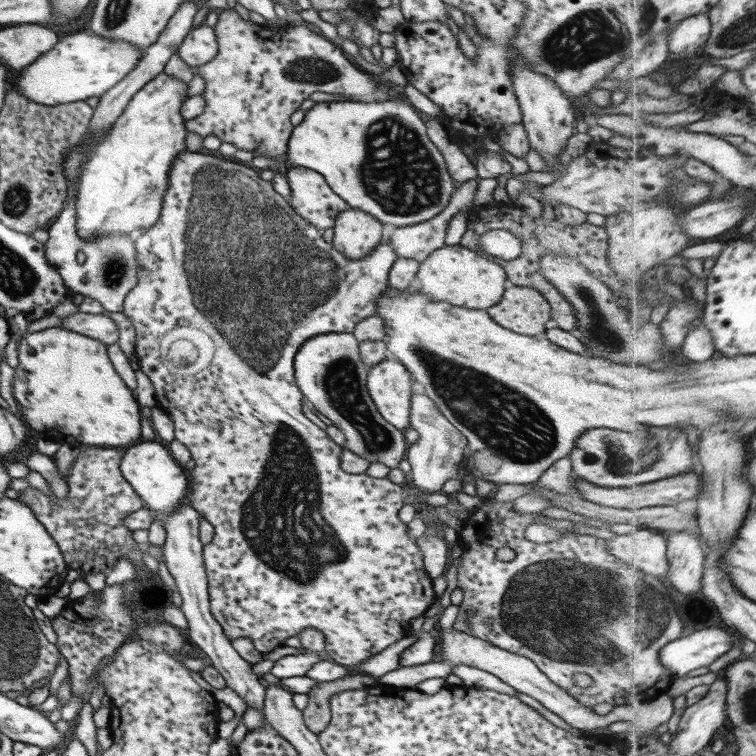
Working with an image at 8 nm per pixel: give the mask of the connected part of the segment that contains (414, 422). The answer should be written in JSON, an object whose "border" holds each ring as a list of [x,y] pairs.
{"border":[[[414,383],[411,397],[410,428],[418,432],[416,444],[407,447],[404,458],[411,464],[410,478],[417,490],[426,493],[439,493],[443,484],[452,478],[461,478],[467,451],[467,439],[445,418],[445,414],[434,405],[426,391]]]}

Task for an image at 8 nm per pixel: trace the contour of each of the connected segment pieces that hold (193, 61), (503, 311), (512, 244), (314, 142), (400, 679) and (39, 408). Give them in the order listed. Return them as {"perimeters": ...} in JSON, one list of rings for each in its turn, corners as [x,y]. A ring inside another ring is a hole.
{"perimeters":[[[[200,26],[192,29],[176,53],[184,59],[187,68],[200,67],[216,58],[218,51],[217,36],[210,26]]],[[[508,285],[498,304],[487,308],[492,320],[501,324],[512,332],[522,333],[524,336],[541,336],[545,332],[544,324],[551,318],[551,306],[541,292],[530,287]]],[[[497,228],[480,236],[478,252],[494,260],[514,260],[520,256],[522,247],[522,236],[517,237],[510,230]]],[[[391,97],[385,101],[349,99],[344,101],[319,102],[305,112],[305,117],[299,125],[293,127],[288,141],[288,152],[286,152],[286,167],[302,166],[323,174],[330,188],[340,198],[343,198],[349,204],[350,208],[370,213],[382,222],[382,224],[393,224],[396,227],[418,224],[440,214],[449,203],[452,193],[455,192],[452,177],[450,177],[450,172],[446,169],[446,160],[444,160],[440,150],[430,141],[424,123],[422,113],[418,112],[411,103]]],[[[454,627],[450,629],[440,629],[442,638],[441,660],[439,663],[418,664],[418,666],[402,666],[396,670],[391,670],[377,678],[377,685],[388,686],[390,688],[396,687],[399,689],[409,688],[414,689],[421,681],[430,678],[445,678],[452,674],[452,668],[458,664],[464,666],[471,666],[472,668],[480,668],[486,670],[494,676],[498,676],[502,682],[506,682],[515,688],[516,691],[522,694],[532,696],[542,704],[565,720],[574,728],[582,731],[584,735],[596,736],[592,730],[596,728],[604,728],[607,732],[616,729],[621,729],[625,720],[632,720],[632,698],[614,703],[610,713],[607,715],[598,715],[594,713],[592,707],[580,704],[572,695],[554,684],[529,658],[508,652],[504,649],[499,649],[493,644],[484,642],[480,638],[458,632]]],[[[50,327],[37,332],[25,333],[17,351],[18,367],[14,370],[12,392],[19,416],[30,429],[43,432],[48,438],[74,445],[125,449],[140,439],[140,408],[134,400],[135,392],[126,387],[116,374],[107,353],[107,344],[82,333],[62,327]]]]}

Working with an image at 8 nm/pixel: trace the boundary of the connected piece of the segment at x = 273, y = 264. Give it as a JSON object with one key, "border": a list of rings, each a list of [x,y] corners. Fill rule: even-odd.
{"border":[[[186,150],[178,154],[169,170],[169,185],[163,196],[160,218],[154,224],[154,228],[146,232],[148,238],[138,238],[136,242],[138,262],[146,270],[139,272],[138,284],[126,295],[121,311],[134,325],[135,354],[140,369],[154,385],[156,406],[170,417],[174,423],[175,439],[188,448],[191,460],[195,462],[189,478],[188,504],[208,520],[215,530],[212,541],[203,546],[212,616],[220,623],[230,641],[247,637],[261,653],[268,653],[277,646],[284,645],[288,638],[299,636],[303,630],[319,630],[325,636],[325,656],[335,663],[351,668],[407,637],[412,631],[410,620],[425,613],[437,594],[434,592],[433,578],[430,578],[425,569],[423,552],[409,536],[408,525],[399,517],[399,510],[405,506],[402,486],[388,477],[377,479],[368,474],[353,475],[342,470],[340,457],[343,446],[334,443],[324,430],[302,413],[304,396],[295,382],[293,362],[298,349],[311,336],[329,332],[352,333],[361,320],[375,314],[377,300],[388,290],[388,277],[397,254],[388,240],[380,243],[361,259],[347,259],[332,243],[324,240],[319,228],[301,217],[292,205],[274,190],[271,181],[261,177],[261,171],[248,164],[230,162],[220,155],[202,154],[200,150]],[[178,324],[198,324],[198,328],[208,332],[216,344],[214,358],[210,360],[212,366],[206,366],[194,378],[183,379],[176,374],[170,374],[164,362],[157,363],[160,358],[160,340],[168,330],[176,328]]]}

